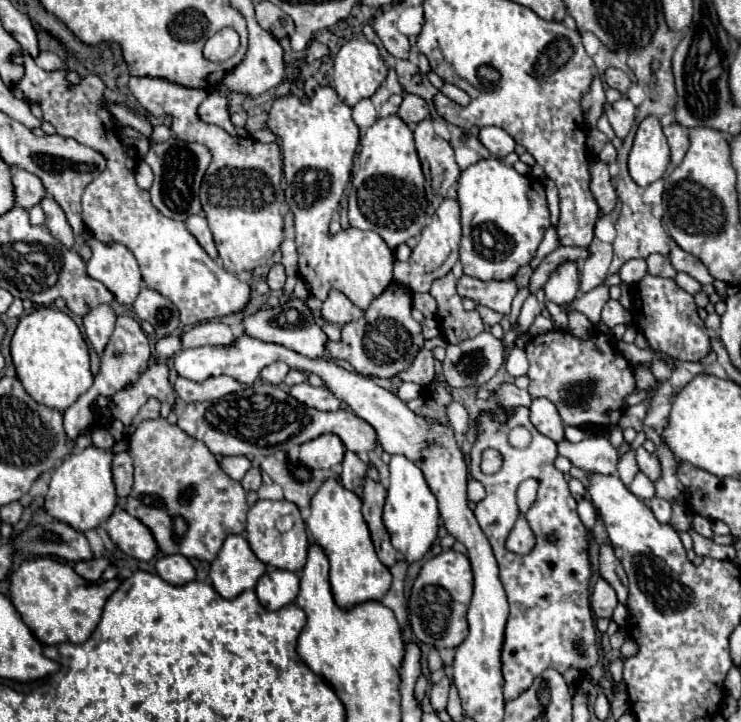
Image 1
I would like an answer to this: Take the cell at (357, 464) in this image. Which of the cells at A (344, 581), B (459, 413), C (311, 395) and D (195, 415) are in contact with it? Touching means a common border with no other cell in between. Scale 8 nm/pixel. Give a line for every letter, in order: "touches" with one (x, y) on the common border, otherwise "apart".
A: touches (347, 488)
B: apart
C: apart
D: touches (354, 452)

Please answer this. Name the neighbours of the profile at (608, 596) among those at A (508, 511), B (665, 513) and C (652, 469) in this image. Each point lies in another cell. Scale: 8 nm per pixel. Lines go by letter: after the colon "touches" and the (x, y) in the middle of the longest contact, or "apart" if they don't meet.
A: touches (589, 599)
B: apart
C: apart

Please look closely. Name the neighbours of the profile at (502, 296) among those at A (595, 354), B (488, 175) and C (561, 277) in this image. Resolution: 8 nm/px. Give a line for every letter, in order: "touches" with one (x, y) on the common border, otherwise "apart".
A: apart
B: touches (487, 280)
C: apart

